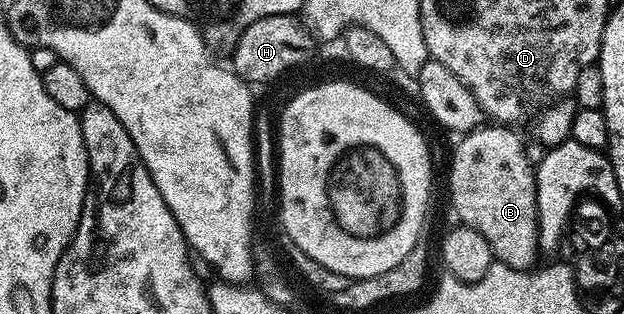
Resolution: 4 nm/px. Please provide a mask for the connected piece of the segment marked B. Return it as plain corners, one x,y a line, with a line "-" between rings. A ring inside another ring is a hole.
481,124
476,130
464,133
451,158
451,206
458,221
473,228
489,240
496,259
518,270
531,270
541,258
538,244
538,208
535,191
536,167
527,159
527,150
512,127
502,124

